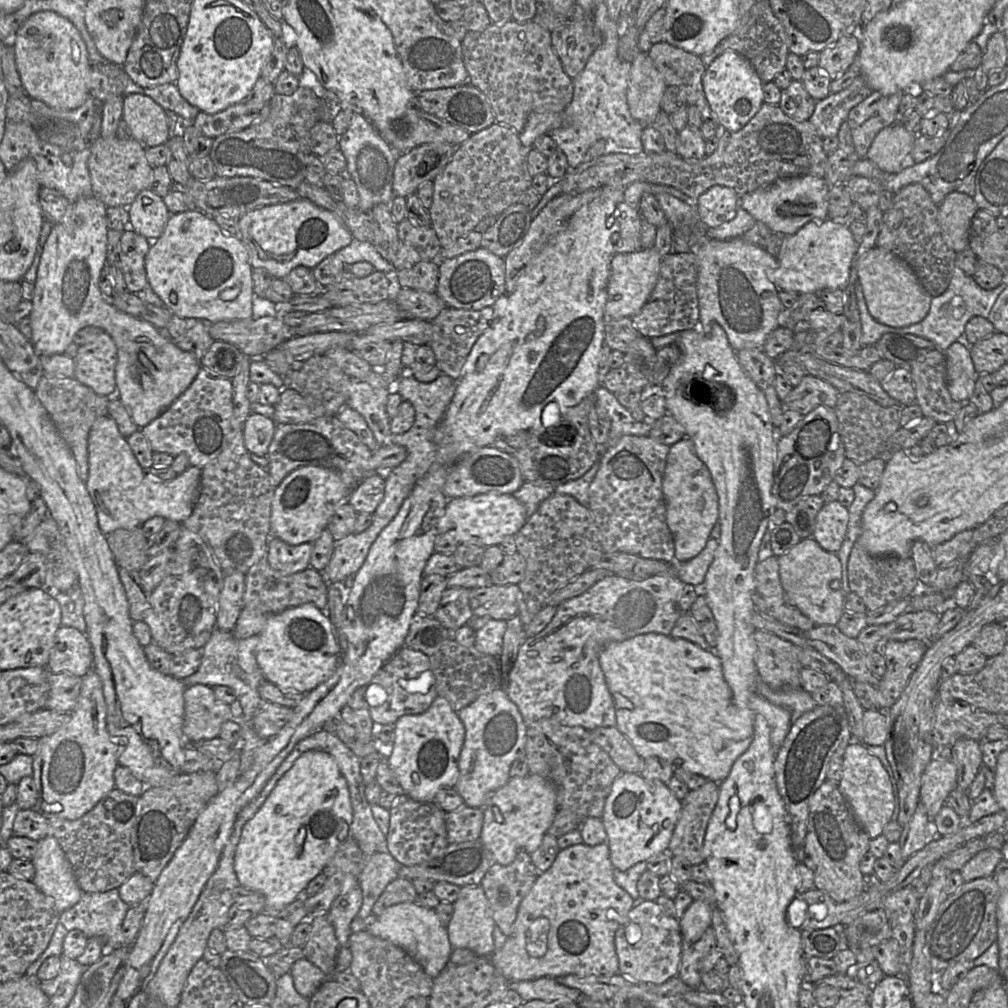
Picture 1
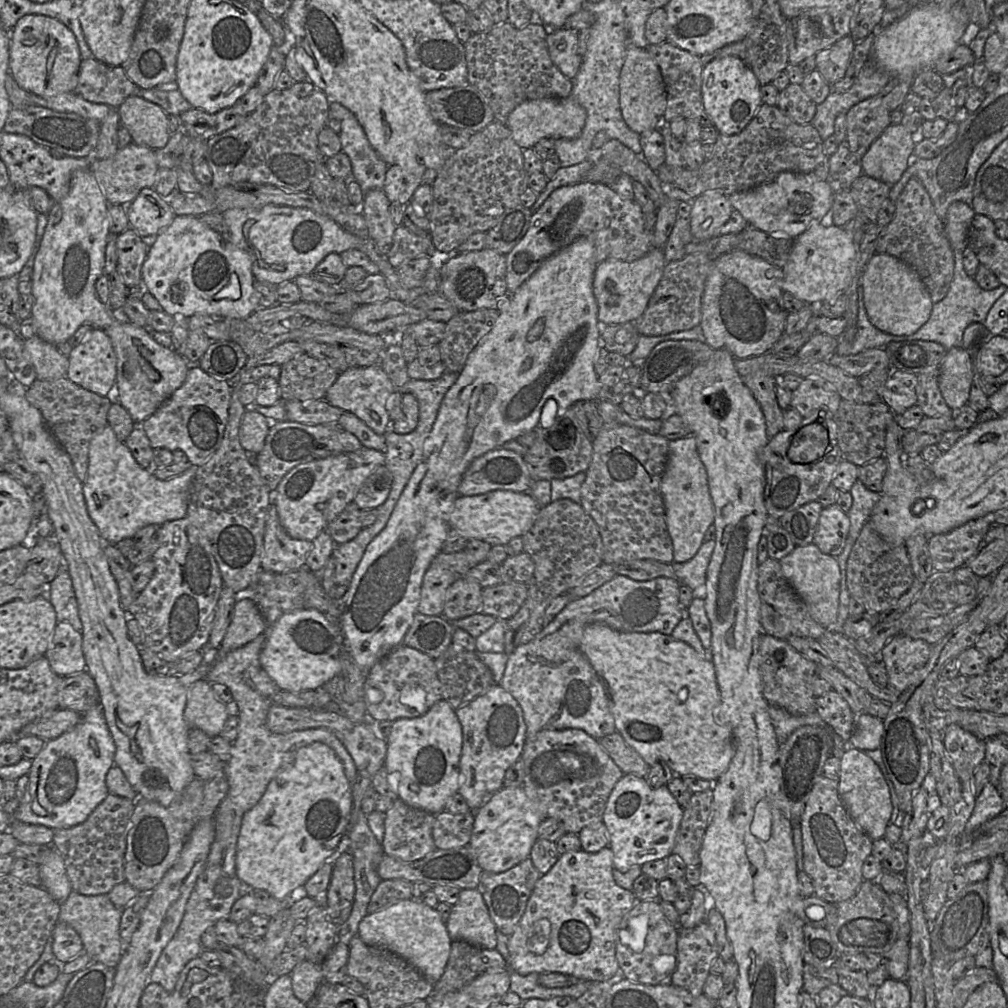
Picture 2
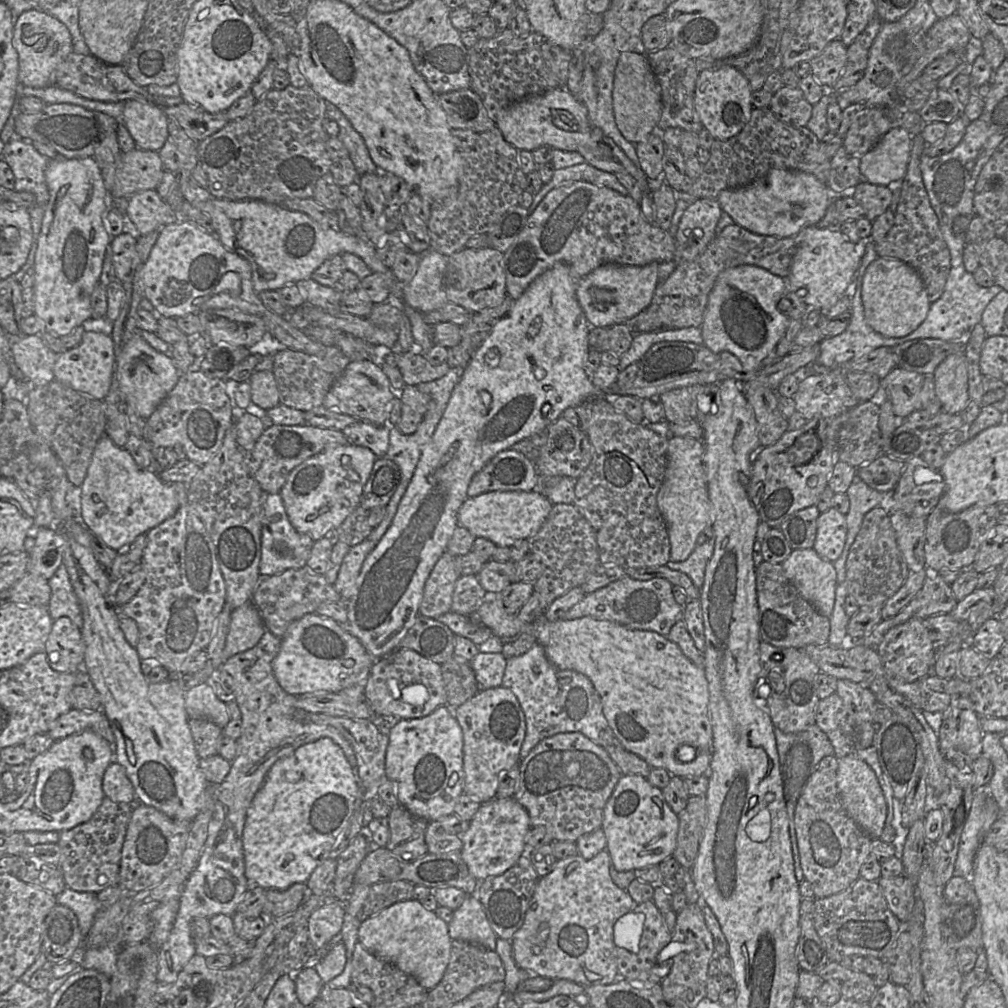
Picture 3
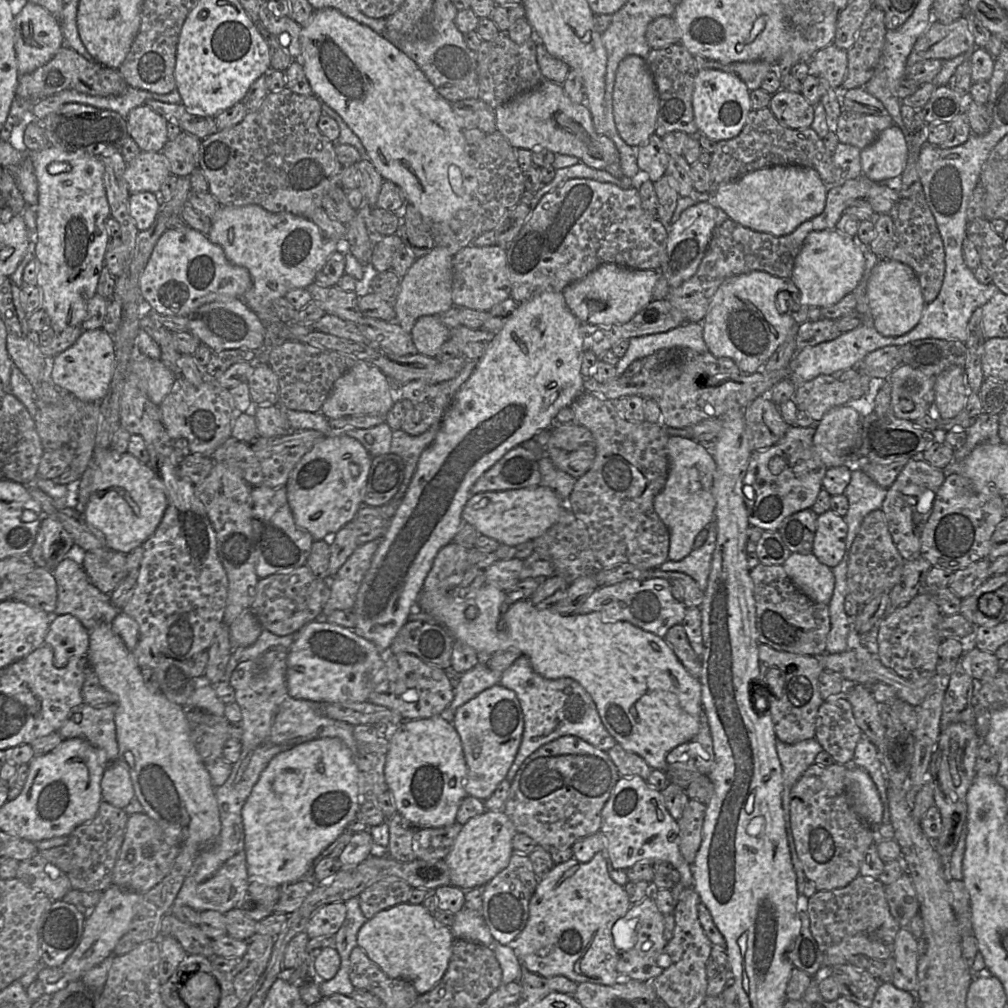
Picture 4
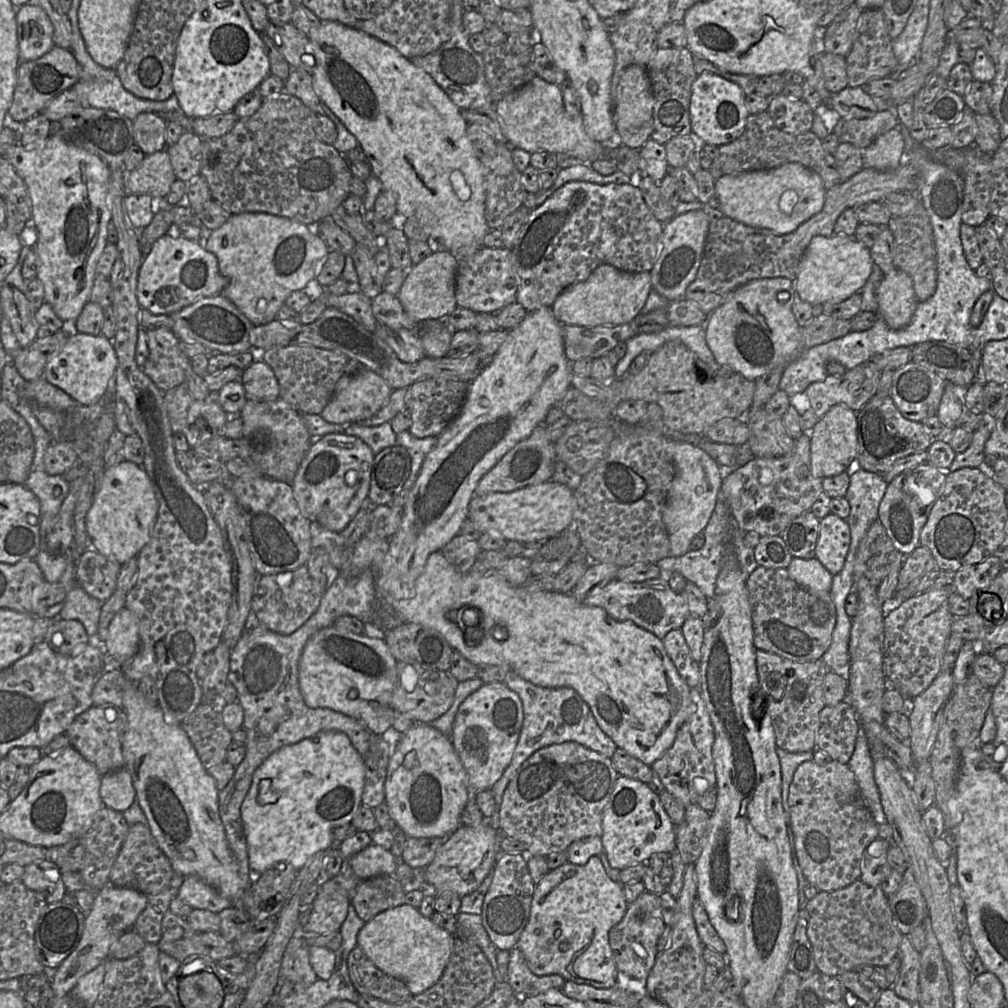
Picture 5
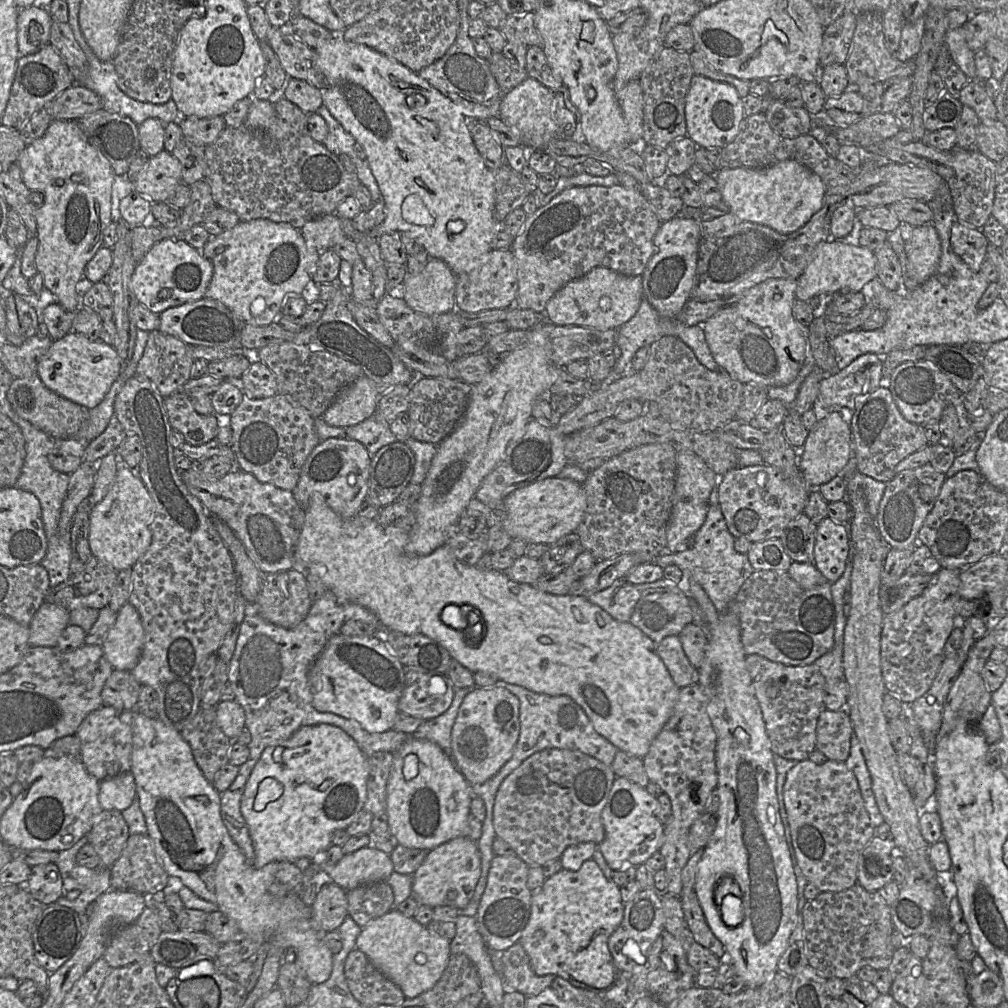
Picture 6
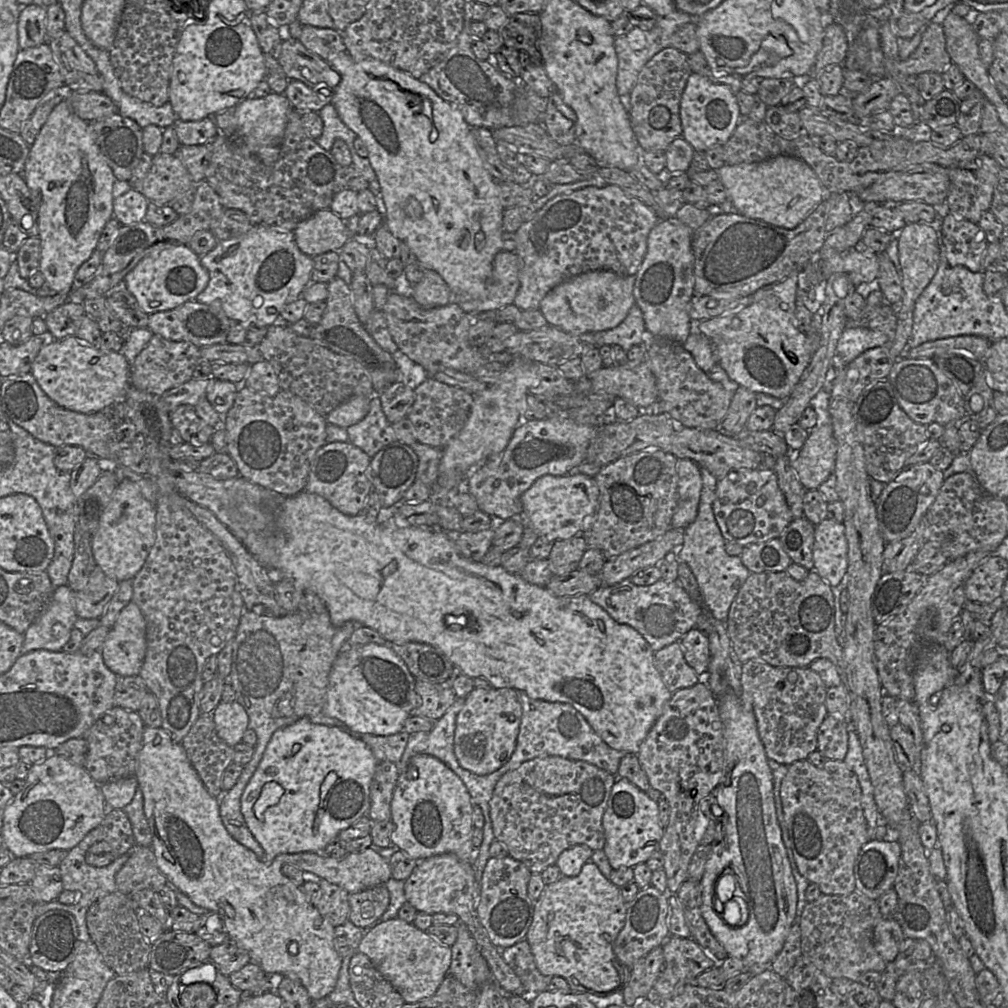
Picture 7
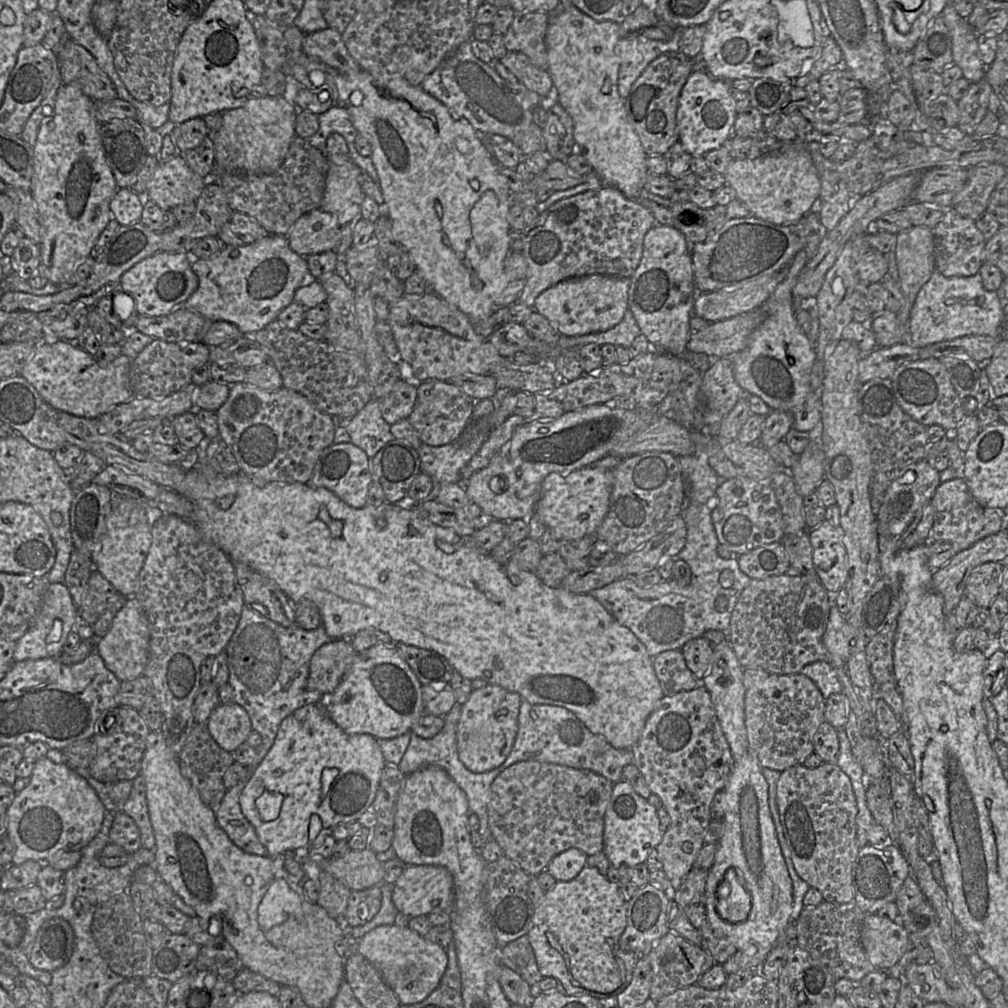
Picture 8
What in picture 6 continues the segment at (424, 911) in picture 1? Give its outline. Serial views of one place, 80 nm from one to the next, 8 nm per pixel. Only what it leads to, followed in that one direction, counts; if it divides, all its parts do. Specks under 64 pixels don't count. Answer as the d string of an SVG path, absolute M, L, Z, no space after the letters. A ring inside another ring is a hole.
M396 908L362 928L356 940L356 949L363 952L376 969L396 984L407 999L413 999L432 989L441 978L451 955L450 942Z

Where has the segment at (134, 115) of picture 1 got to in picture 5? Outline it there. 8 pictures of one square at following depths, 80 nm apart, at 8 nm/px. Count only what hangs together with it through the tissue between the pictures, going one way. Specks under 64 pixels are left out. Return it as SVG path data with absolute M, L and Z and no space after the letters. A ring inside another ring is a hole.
M140 113L133 121L135 143L145 155L166 150L167 121L163 116L152 113Z

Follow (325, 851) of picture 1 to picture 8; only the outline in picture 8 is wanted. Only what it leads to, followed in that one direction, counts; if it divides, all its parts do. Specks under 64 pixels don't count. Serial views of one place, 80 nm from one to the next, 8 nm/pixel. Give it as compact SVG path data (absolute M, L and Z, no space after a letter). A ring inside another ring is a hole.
M308 704L296 709L281 722L271 748L241 792L240 808L255 828L268 856L273 857L287 851L307 852L311 848L320 847L338 825L368 819L370 806L376 797L386 766L376 738L368 734L347 734L330 719L323 705ZM264 791L278 792L284 796L278 817L267 822L261 819L255 805L256 799ZM312 815L320 817L322 828L316 838L310 841L309 824Z

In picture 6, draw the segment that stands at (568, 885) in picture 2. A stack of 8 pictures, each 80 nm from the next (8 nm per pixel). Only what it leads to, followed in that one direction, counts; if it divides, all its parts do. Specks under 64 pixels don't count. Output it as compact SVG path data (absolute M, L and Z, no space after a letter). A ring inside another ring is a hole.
M586 860L578 871L570 871L561 869L553 876L547 878L538 892L533 893L531 902L531 913L528 922L522 931L520 940L518 941L524 948L526 954L529 957L531 968L534 973L538 976L554 975L560 976L563 979L569 981L573 986L583 988L594 992L598 995L605 994L613 985L616 984L619 978L620 971L614 962L614 959L608 948L608 939L610 935L618 928L624 917L625 904L622 901L620 887L617 886L613 881L609 881L603 872L601 871L598 864L593 860Z

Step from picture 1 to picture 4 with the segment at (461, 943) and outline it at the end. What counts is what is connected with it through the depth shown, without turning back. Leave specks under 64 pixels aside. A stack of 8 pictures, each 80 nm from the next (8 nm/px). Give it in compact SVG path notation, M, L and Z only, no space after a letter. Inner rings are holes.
M463 907L454 914L454 922L450 927L453 937L467 939L492 947L494 938L485 922L482 912Z

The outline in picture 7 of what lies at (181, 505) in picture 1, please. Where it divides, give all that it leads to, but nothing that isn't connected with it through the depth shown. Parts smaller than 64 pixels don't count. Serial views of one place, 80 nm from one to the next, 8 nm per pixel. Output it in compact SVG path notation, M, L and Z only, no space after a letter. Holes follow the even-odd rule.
M129 479L119 481L91 538L96 564L117 582L132 580L155 542L155 522L156 506L142 495L137 484Z

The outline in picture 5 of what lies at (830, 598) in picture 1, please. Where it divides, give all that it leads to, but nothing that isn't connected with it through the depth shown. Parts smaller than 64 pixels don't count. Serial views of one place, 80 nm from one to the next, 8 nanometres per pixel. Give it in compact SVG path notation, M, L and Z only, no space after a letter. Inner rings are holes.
M815 557L792 558L787 571L791 579L809 592L831 589L833 575Z

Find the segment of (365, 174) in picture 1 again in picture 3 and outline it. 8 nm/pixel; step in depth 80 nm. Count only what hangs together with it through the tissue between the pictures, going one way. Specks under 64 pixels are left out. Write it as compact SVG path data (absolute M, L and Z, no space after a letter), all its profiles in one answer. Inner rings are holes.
M326 101L326 117L337 122L340 128L338 139L349 151L358 175L381 172L373 162L363 137L356 131L345 114L334 104Z

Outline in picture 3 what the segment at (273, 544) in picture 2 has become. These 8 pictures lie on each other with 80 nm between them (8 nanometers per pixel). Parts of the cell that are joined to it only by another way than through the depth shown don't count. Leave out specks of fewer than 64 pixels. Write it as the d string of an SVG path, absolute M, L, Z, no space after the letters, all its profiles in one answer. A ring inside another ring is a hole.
M279 493L264 495L259 566L262 578L306 566L314 542L310 536L297 532L291 525Z

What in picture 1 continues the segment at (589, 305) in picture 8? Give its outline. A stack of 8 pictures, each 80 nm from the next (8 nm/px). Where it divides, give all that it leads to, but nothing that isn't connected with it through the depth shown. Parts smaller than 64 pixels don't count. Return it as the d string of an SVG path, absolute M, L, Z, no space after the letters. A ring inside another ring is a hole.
M655 247L614 255L610 264L611 273L607 284L605 321L607 319L630 318L640 312L658 281L662 257Z

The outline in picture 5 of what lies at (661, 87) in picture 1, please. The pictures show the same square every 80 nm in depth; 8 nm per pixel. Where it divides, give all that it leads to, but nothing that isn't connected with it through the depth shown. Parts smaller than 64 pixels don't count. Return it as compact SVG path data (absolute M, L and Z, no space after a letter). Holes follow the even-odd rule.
M627 66L617 86L617 105L614 108L614 123L622 144L641 148L648 141L653 131L653 106L654 98L646 66Z

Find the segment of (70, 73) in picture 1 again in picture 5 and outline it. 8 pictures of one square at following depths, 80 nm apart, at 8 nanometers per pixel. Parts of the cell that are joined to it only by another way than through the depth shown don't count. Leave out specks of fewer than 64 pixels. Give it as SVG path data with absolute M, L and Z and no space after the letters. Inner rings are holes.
M39 5L21 6L16 14L16 27L20 63L37 60L54 46L53 24Z

